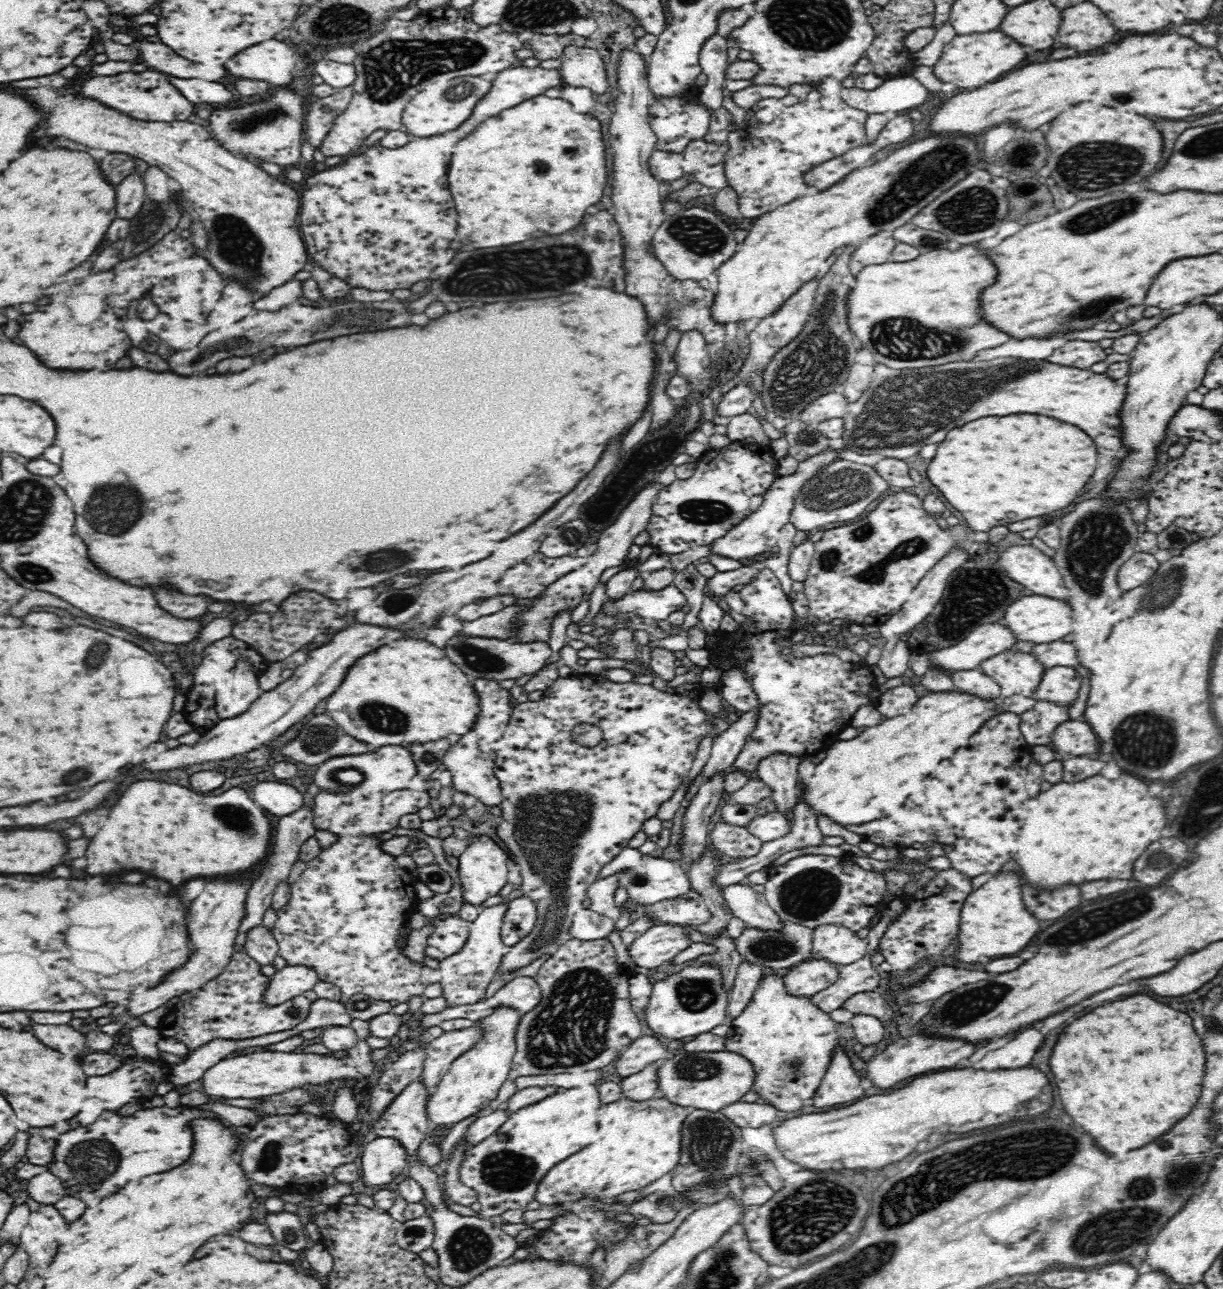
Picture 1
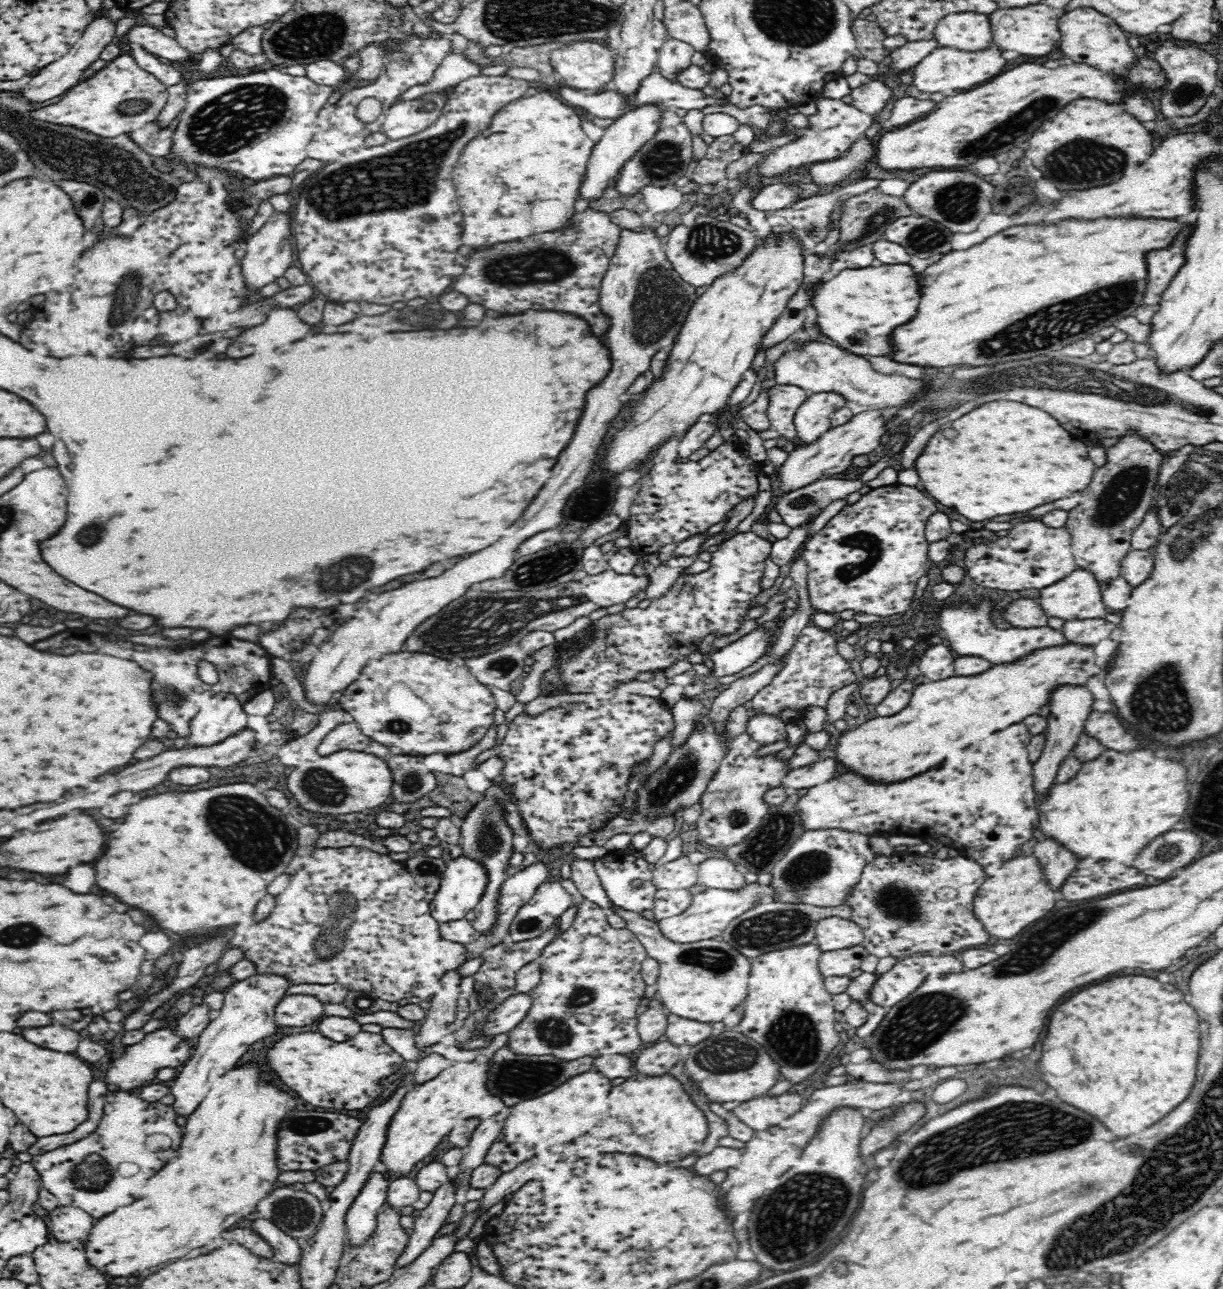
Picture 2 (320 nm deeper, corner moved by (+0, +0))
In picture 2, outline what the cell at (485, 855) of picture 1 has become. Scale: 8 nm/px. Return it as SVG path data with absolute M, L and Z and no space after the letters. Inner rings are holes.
M464 855L450 859L446 864L446 868L444 868L444 872L442 872L442 876L440 876L440 886L432 894L430 904L428 904L432 918L435 918L440 925L445 922L466 918L468 912L477 908L487 884L488 879L482 864L466 858Z

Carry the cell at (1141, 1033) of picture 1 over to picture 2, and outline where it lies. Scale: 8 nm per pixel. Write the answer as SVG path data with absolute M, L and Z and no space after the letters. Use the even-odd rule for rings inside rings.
M1116 976L1116 978L1110 978L1110 980L1098 982L1098 984L1092 984L1088 988L1082 988L1082 990L1074 992L1072 996L1068 996L1060 1006L1056 1006L1056 1010L1050 1014L1050 1020L1048 1020L1048 1032L1046 1032L1042 1050L1044 1050L1044 1054L1038 1062L1040 1076L1046 1084L1050 1084L1058 1092L1060 1100L1096 1116L1116 1136L1130 1136L1130 1134L1136 1134L1138 1130L1148 1128L1154 1122L1162 1120L1168 1112L1172 1112L1190 1094L1190 1090L1192 1090L1190 1084L1196 1078L1196 1064L1198 1064L1198 1052L1200 1052L1198 1016L1196 1016L1194 1008L1184 1000L1182 992L1178 988L1174 988L1172 984L1160 984L1158 980L1148 978L1148 976Z

